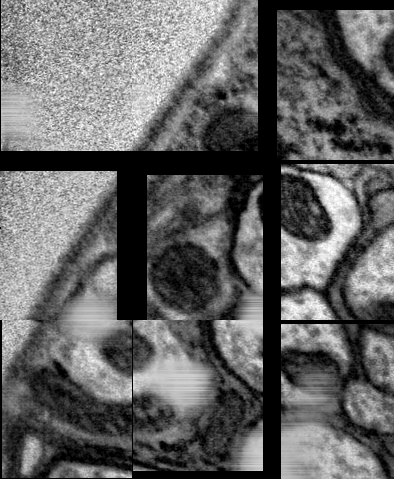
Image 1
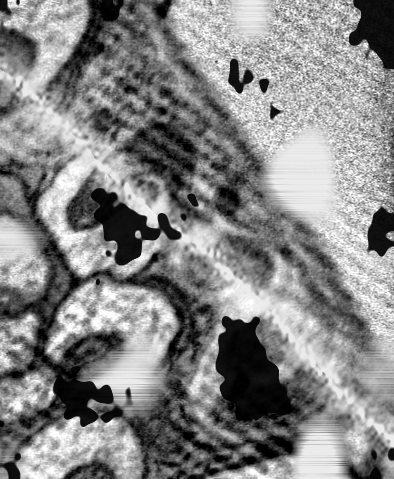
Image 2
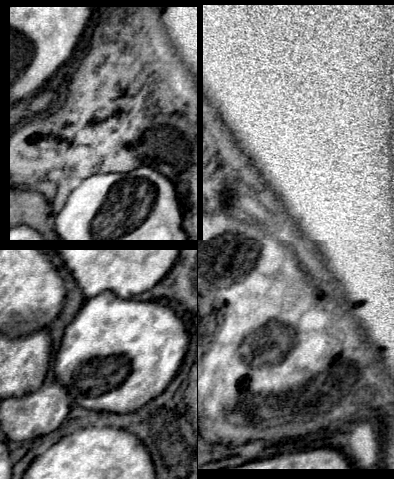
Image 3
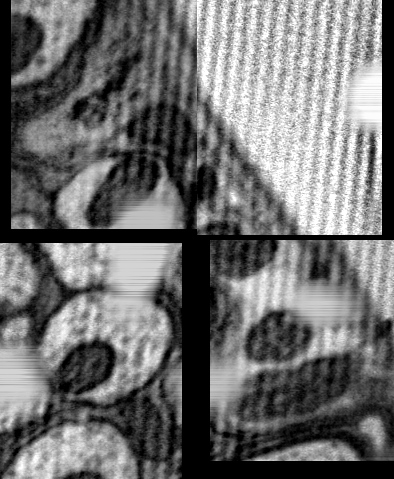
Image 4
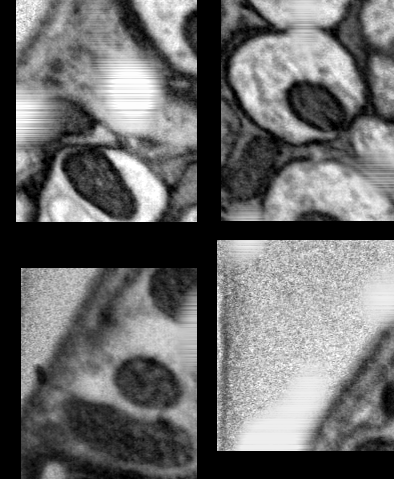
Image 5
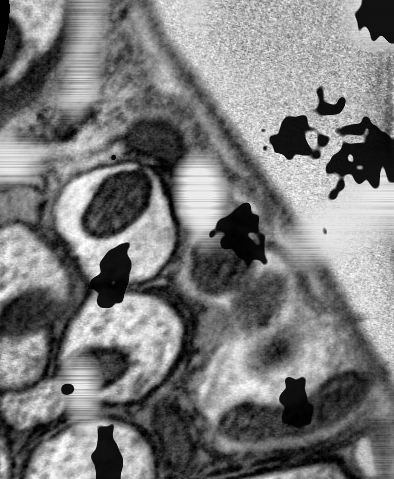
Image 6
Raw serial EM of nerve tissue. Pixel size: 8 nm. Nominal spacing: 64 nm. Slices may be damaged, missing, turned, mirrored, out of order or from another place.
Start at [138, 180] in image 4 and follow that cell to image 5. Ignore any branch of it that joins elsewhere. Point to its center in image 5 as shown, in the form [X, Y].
[124, 193]

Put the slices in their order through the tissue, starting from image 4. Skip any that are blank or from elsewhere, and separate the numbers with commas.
4, 5, 2, 3, 1, 6

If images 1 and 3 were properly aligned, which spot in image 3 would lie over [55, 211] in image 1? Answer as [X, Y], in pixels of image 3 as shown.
[328, 204]

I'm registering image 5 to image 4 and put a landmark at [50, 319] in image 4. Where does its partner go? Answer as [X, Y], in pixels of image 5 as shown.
[351, 58]

